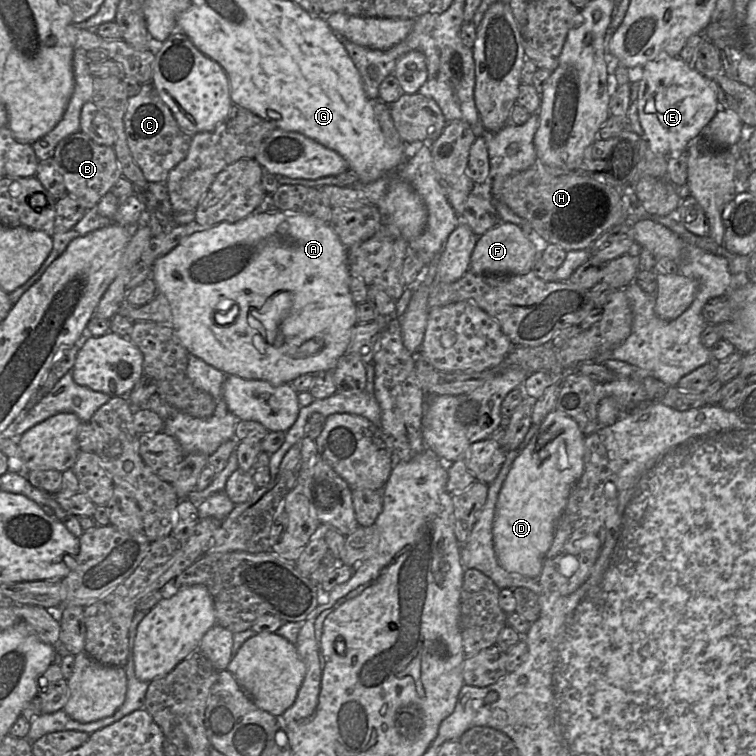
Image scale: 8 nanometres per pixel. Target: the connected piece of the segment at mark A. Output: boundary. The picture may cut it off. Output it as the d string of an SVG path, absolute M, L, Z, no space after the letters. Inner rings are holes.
M295 212L252 213L235 223L221 222L207 229L197 230L186 237L168 254L158 258L152 265L151 277L158 287L158 292L166 296L171 308L171 326L190 354L202 359L207 364L222 371L226 375L235 375L245 379L262 379L273 386L291 383L295 378L306 373L333 370L339 358L347 351L351 331L357 324L356 303L350 292L351 274L348 266L348 249L329 223L308 215ZM225 303L233 303L239 308L236 319L221 325L215 321L215 314L223 314Z

